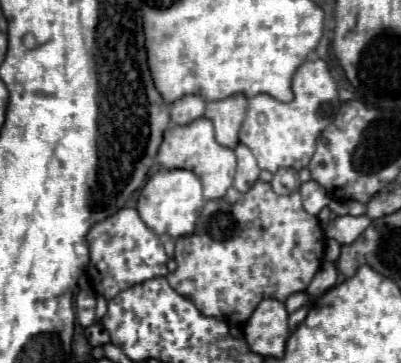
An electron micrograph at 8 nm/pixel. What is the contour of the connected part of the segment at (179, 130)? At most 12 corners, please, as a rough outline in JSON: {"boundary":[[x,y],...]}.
{"boundary":[[200,117],[170,127],[158,151],[164,169],[188,169],[204,199],[232,187],[236,155]]}

